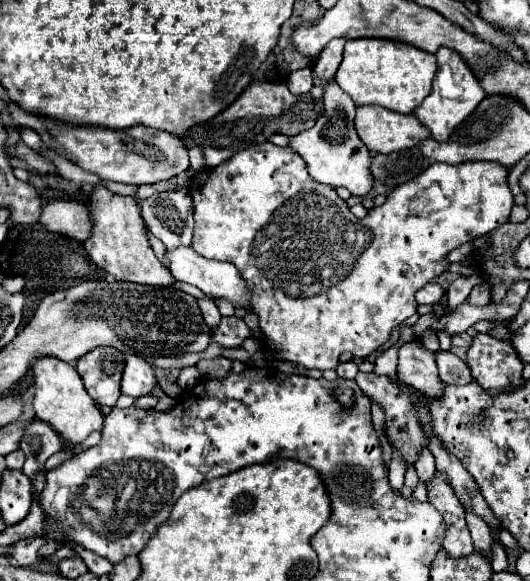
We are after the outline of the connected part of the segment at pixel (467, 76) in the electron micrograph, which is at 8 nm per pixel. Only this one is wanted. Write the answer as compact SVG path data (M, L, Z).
M441 47L435 53L435 57L437 57L439 69L433 81L433 91L427 99L423 99L423 103L413 111L413 115L421 121L421 125L429 129L435 141L447 141L453 129L479 105L479 101L483 101L485 91L475 79L475 75L471 73L471 69L463 63L459 53Z

